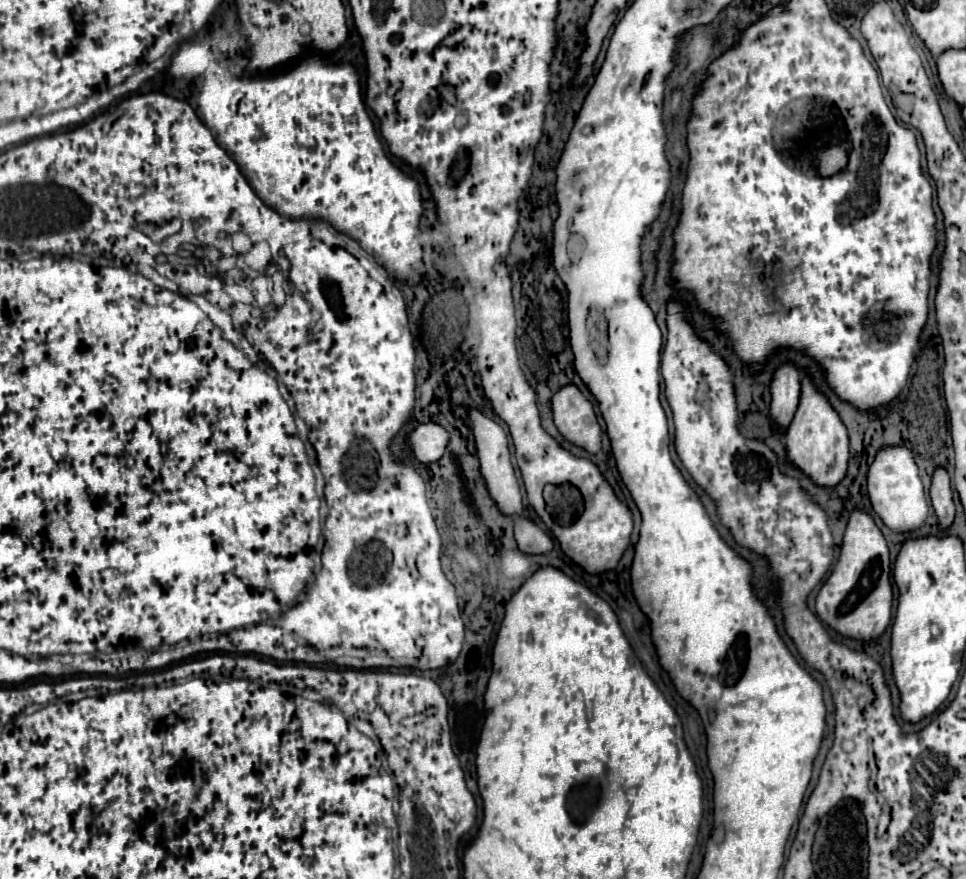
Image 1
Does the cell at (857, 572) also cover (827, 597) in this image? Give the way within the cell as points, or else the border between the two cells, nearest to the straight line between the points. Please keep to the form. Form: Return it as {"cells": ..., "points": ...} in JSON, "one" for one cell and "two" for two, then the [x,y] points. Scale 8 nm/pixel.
{"cells":"one","points":[[825,592]]}

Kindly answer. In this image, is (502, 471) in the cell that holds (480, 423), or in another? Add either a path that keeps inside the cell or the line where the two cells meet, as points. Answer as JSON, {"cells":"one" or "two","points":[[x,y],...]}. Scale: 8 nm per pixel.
{"cells":"one","points":[[500,471]]}

